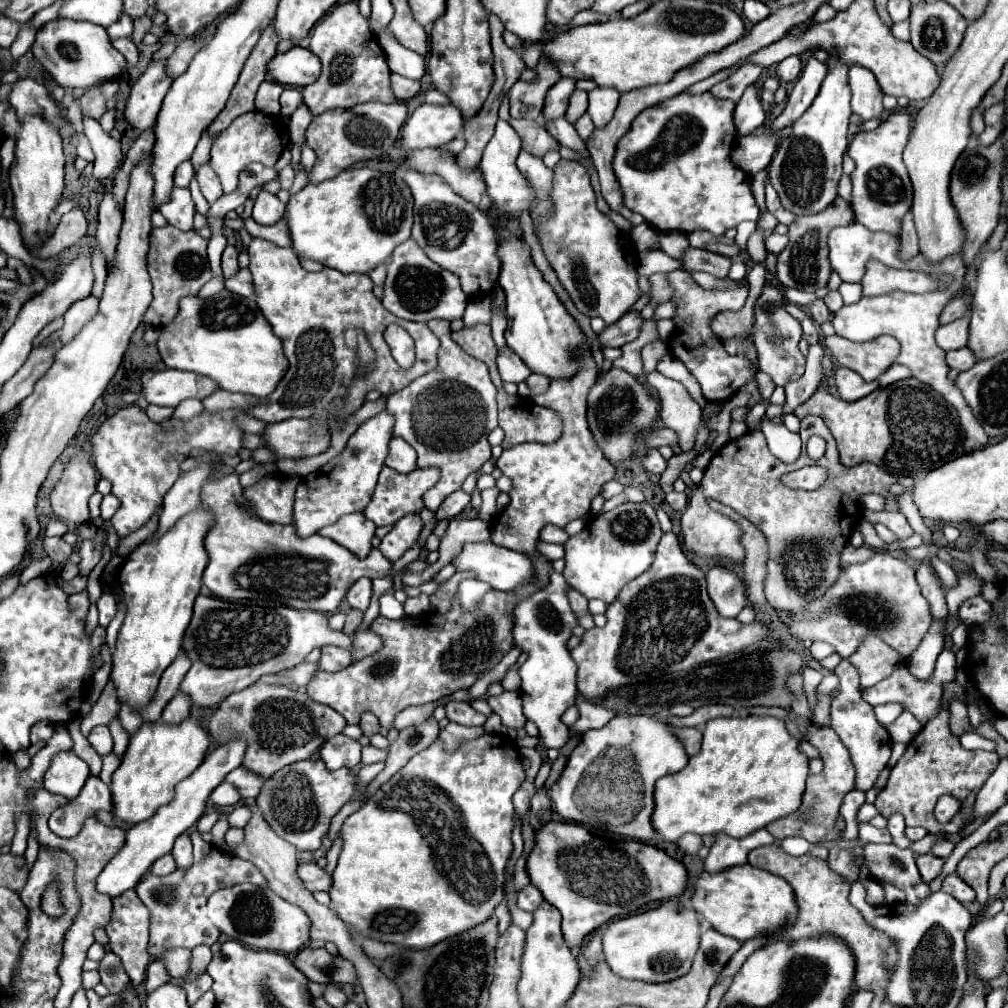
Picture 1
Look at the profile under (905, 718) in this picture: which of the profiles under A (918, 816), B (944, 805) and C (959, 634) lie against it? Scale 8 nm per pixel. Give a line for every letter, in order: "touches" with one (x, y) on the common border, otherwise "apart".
A: touches (915, 735)
B: apart
C: apart

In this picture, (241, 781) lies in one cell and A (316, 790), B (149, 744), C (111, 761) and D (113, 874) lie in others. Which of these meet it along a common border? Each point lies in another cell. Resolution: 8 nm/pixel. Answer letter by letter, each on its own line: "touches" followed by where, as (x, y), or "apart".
A: touches (261, 790)
B: apart
C: apart
D: touches (232, 771)

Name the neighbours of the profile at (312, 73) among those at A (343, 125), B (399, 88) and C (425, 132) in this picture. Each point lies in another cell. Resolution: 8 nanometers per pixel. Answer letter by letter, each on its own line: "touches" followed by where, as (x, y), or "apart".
A: apart
B: apart
C: apart

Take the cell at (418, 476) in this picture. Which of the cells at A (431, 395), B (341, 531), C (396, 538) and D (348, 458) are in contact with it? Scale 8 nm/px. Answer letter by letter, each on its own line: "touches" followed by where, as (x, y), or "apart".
A: touches (432, 485)
B: touches (369, 519)
C: touches (405, 515)
D: touches (374, 488)

